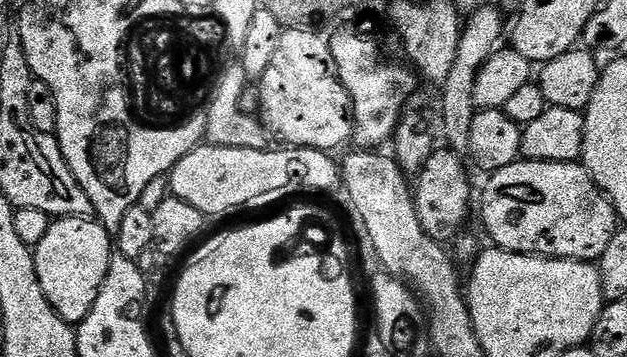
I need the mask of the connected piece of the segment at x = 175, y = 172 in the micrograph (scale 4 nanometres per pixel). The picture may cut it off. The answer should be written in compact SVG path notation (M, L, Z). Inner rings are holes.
M200 144L171 168L168 190L184 204L192 204L207 219L234 214L241 206L258 206L269 198L298 194L301 190L330 190L340 182L340 166L325 150L305 148L252 148L220 147Z

